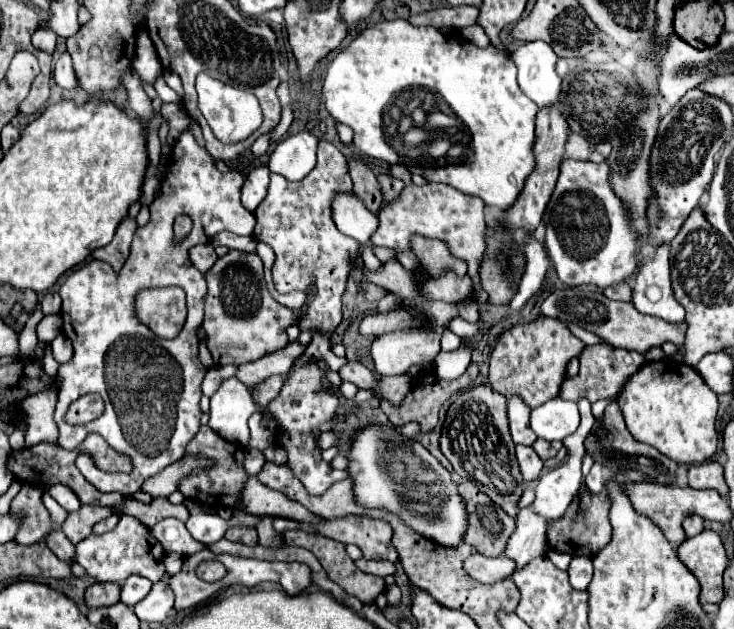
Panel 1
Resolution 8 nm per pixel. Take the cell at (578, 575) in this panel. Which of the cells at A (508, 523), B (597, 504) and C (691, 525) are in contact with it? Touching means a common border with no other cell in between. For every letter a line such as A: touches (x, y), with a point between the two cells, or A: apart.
A: apart
B: touches (582, 554)
C: apart

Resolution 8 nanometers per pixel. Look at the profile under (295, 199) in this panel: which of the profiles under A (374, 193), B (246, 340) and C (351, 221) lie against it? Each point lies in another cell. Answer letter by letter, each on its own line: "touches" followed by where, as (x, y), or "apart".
A: touches (349, 173)
B: touches (305, 312)
C: touches (333, 219)

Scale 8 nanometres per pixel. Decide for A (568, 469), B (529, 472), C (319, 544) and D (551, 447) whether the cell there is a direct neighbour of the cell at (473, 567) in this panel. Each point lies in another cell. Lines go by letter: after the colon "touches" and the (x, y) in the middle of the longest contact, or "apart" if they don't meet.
A: touches (513, 560)
B: apart
C: apart
D: apart

